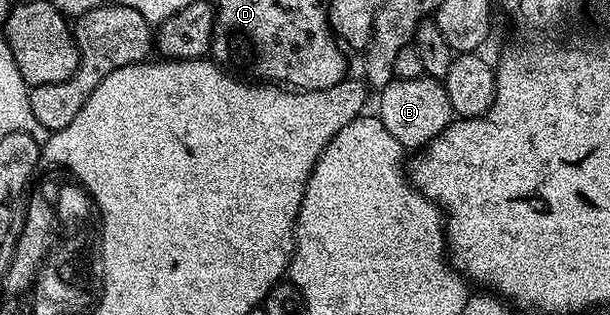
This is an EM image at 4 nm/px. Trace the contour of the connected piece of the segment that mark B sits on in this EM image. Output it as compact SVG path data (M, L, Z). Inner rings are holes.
M396 76L388 86L378 91L379 110L377 117L385 124L387 131L392 134L404 148L426 147L453 120L453 111L449 104L447 89L438 78L418 76L419 78L402 78Z

